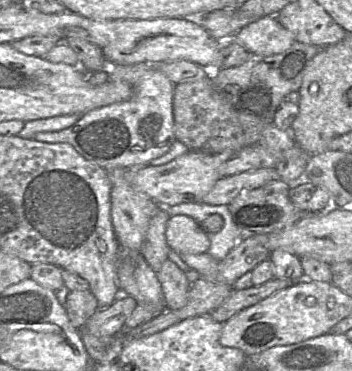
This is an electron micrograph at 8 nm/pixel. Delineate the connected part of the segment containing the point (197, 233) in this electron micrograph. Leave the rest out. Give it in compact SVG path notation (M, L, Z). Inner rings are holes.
M182 214L169 217L165 237L170 250L179 255L207 253L210 247L209 235L200 223Z

